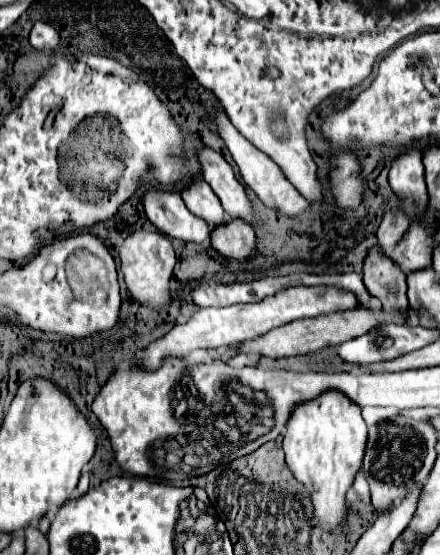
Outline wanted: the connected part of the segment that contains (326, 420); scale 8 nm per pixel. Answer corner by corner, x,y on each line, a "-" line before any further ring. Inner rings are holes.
327,390
315,400
293,406
287,420
283,450
293,476
309,488
315,518
331,532
347,512
345,494
351,488
361,466
367,444
367,426
361,418
361,408
339,390

